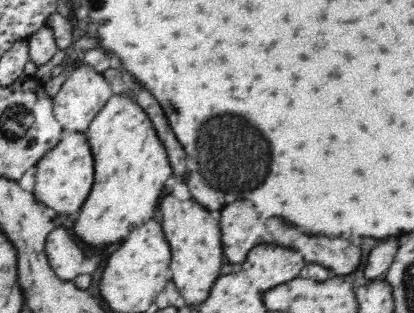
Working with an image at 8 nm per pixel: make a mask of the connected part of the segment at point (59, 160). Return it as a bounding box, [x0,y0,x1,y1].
[33,133,95,215]

